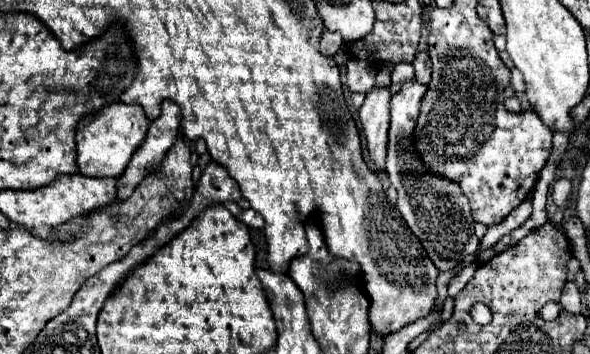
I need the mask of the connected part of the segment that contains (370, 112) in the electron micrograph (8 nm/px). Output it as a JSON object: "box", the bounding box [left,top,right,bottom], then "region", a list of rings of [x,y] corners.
{"box":[360,87,390,167],"region":[[[374,87],[364,105],[360,107],[360,123],[368,139],[368,151],[376,167],[386,167],[388,151],[388,127],[390,127],[390,91],[388,87]]]}

